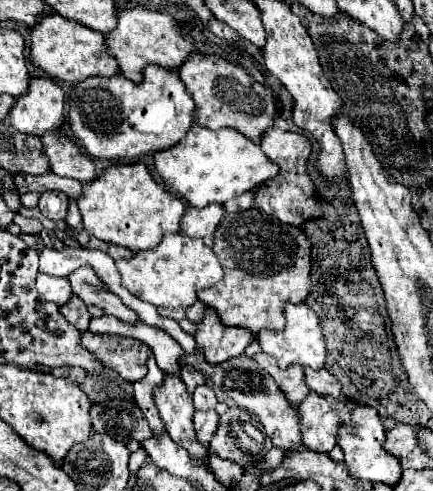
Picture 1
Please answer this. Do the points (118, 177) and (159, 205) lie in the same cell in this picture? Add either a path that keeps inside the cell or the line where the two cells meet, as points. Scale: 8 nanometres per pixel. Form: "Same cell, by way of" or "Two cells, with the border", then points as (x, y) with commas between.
Same cell, by way of (136, 199)

